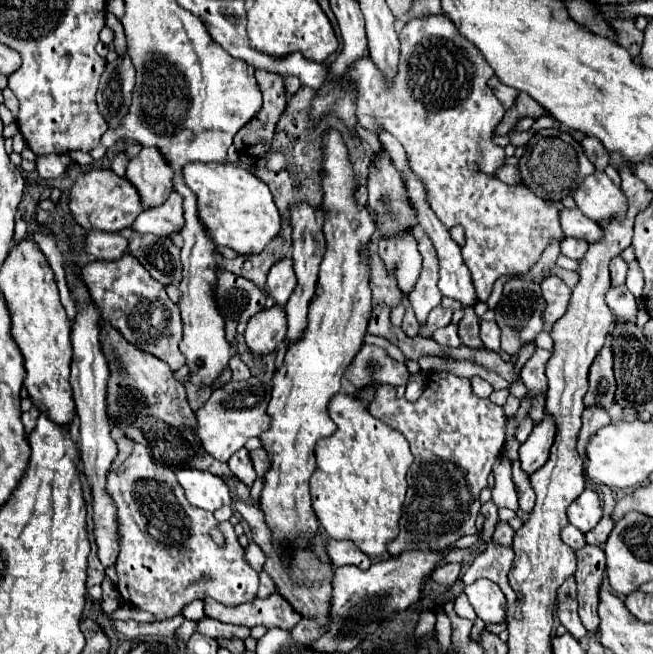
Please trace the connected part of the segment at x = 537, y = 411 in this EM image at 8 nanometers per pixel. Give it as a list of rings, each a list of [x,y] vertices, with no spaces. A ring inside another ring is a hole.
[[[534,395],[532,397],[534,401],[530,401],[530,413],[528,413],[528,417],[534,421],[534,425],[536,423],[540,423],[542,421],[542,415],[544,415],[544,407],[545,407],[545,395]]]

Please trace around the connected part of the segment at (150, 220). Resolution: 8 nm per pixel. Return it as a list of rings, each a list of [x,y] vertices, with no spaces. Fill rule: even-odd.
[[[170,193],[162,207],[154,207],[154,211],[142,211],[132,229],[138,233],[154,233],[154,235],[172,235],[184,227],[184,211],[182,197],[178,193]]]

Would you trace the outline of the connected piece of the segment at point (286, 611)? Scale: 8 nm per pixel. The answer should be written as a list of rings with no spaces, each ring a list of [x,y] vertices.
[[[272,593],[266,599],[254,599],[250,603],[242,603],[236,607],[226,607],[206,597],[204,615],[216,621],[222,621],[222,623],[244,625],[244,627],[264,625],[264,627],[294,629],[296,623],[300,621],[300,615],[278,593]]]

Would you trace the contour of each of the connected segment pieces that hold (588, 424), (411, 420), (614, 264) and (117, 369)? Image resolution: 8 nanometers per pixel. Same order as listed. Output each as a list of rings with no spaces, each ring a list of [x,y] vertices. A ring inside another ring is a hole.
[[[586,407],[582,413],[582,429],[578,435],[578,451],[582,455],[582,447],[586,447],[586,439],[598,431],[598,427],[604,427],[610,423],[610,415],[604,407]]]
[[[432,371],[428,375],[428,383],[418,401],[408,403],[406,399],[398,399],[390,385],[382,385],[374,391],[374,399],[368,405],[370,413],[380,421],[392,425],[402,431],[408,439],[414,461],[410,471],[406,473],[408,491],[400,513],[400,533],[388,543],[388,553],[400,555],[404,551],[422,549],[422,551],[446,551],[450,543],[458,541],[464,535],[476,535],[478,529],[474,525],[476,515],[482,507],[480,491],[488,485],[488,477],[492,473],[494,461],[500,457],[504,441],[506,441],[506,415],[502,407],[494,405],[490,399],[480,399],[472,393],[470,379],[458,377],[450,371]]]
[[[614,257],[610,261],[610,275],[612,275],[612,285],[624,285],[628,273],[628,265],[622,257]]]
[[[104,319],[100,323],[100,343],[110,367],[106,415],[112,427],[120,427],[128,439],[148,447],[154,463],[170,467],[172,471],[194,467],[212,475],[222,475],[228,485],[228,465],[210,459],[210,455],[198,447],[198,439],[194,439],[194,413],[186,401],[184,385],[174,379],[172,369],[158,357],[126,343],[126,339],[122,339],[122,335]]]

